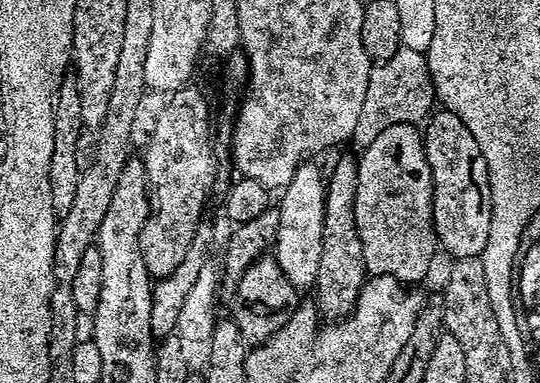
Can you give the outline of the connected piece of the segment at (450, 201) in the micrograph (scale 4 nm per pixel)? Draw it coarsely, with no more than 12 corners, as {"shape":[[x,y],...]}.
{"shape":[[423,134],[432,227],[456,261],[483,258],[490,179],[474,135]]}

